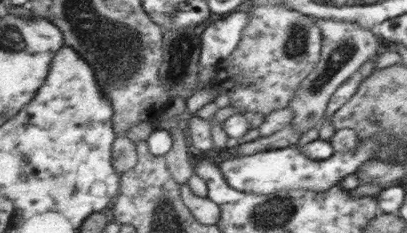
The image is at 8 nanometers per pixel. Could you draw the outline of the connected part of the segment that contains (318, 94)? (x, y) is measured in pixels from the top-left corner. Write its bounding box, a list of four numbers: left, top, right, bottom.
[287,17,379,133]

